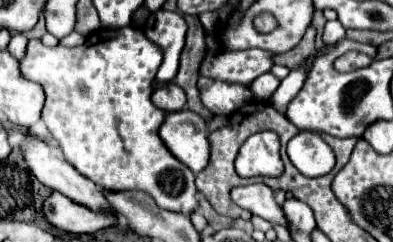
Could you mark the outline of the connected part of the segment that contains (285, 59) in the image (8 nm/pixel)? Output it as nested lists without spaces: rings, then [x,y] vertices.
[[[310,27],[296,47],[286,53],[282,53],[282,55],[276,55],[274,61],[278,65],[286,65],[286,67],[292,67],[292,69],[298,67],[302,61],[306,61],[316,51],[314,49],[314,37],[316,37],[316,31],[314,31],[314,27]]]

